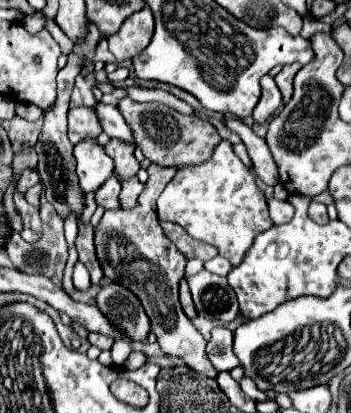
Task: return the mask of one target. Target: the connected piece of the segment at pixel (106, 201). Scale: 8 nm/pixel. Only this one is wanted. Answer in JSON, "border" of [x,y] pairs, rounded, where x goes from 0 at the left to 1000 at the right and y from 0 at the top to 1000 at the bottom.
{"border":[[[316,429],[299,438],[299,448],[288,448],[282,462],[271,462],[271,482],[276,482],[276,496],[293,496],[299,506],[328,506],[328,501],[345,501],[339,496],[339,462],[345,462],[345,443]]]}

